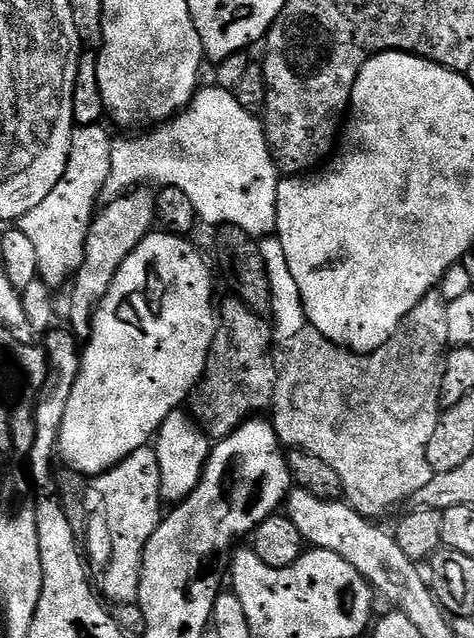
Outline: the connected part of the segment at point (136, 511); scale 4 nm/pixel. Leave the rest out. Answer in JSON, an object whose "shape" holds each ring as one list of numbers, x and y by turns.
{"shape":[[152,446,140,447,112,470,96,476,93,487,99,491,127,491,127,506,113,507,105,513,112,549,110,561,103,567,105,576,101,579,101,587,99,583,99,591,110,604,111,602,136,604,141,584,143,553,147,541,154,535,163,518,161,478,156,450]]}

